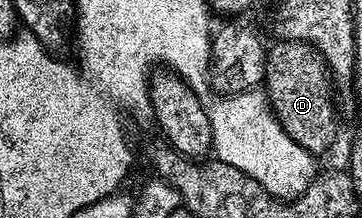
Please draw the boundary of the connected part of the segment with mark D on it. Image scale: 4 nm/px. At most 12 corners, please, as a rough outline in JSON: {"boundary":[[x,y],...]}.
{"boundary":[[297,39],[267,48],[276,119],[313,157],[336,139],[334,79]]}

